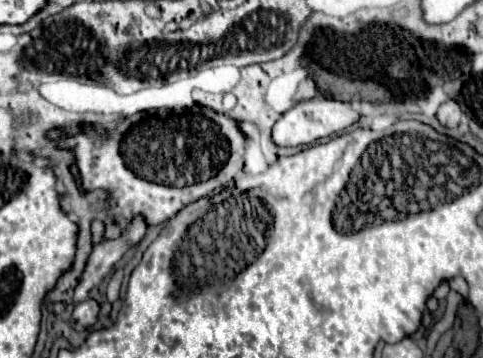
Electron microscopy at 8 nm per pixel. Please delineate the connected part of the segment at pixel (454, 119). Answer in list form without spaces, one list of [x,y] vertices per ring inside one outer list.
[[[453,99],[445,101],[445,103],[439,107],[439,111],[437,111],[437,119],[439,119],[441,125],[445,125],[445,127],[457,127],[461,115],[463,115],[463,111],[461,111],[459,103],[453,101]]]

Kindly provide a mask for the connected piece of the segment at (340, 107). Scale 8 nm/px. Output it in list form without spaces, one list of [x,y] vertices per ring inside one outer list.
[[[309,99],[309,101],[301,101],[295,107],[291,107],[287,113],[283,113],[279,117],[279,121],[273,125],[271,131],[271,139],[275,145],[279,147],[299,147],[299,145],[309,145],[317,139],[341,133],[343,129],[347,129],[349,125],[353,125],[359,119],[359,113],[355,109],[351,109],[347,103],[343,101],[335,101],[335,99]]]

